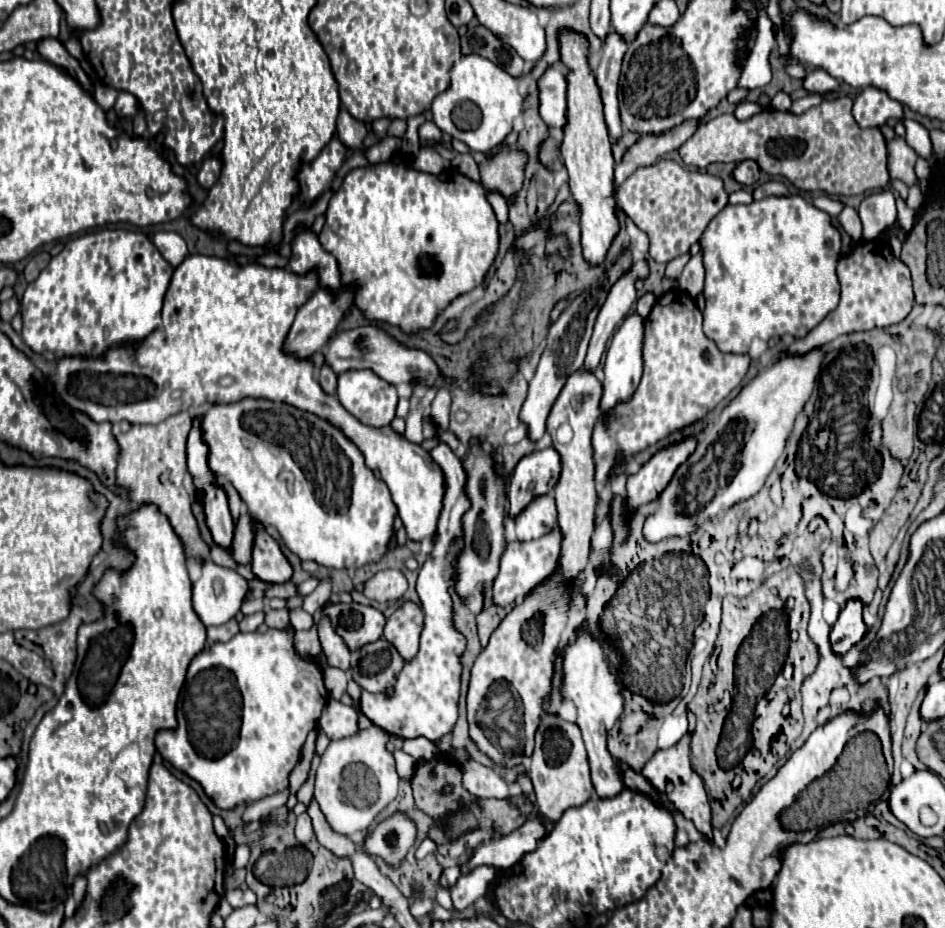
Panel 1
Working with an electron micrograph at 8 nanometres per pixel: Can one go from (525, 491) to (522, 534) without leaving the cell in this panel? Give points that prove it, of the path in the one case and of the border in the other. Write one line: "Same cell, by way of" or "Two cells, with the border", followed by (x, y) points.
Two cells, with the border (511, 520), (516, 518), (534, 498), (547, 494), (551, 487)

